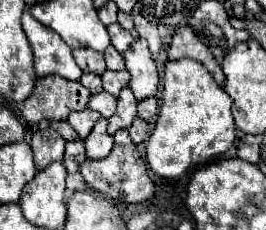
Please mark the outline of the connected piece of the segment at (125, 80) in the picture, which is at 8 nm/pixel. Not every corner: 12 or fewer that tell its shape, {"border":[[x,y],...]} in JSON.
{"border":[[107,70],[103,86],[117,96],[129,84],[129,72]]}

